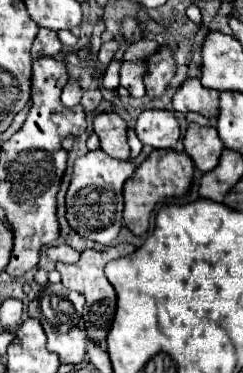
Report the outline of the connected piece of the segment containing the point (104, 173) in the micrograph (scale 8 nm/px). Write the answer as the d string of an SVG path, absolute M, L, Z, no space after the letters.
M103 150L87 152L73 162L71 184L65 194L67 222L85 240L101 246L111 246L123 224L123 184L133 174L135 164L129 160L115 160L103 154Z

